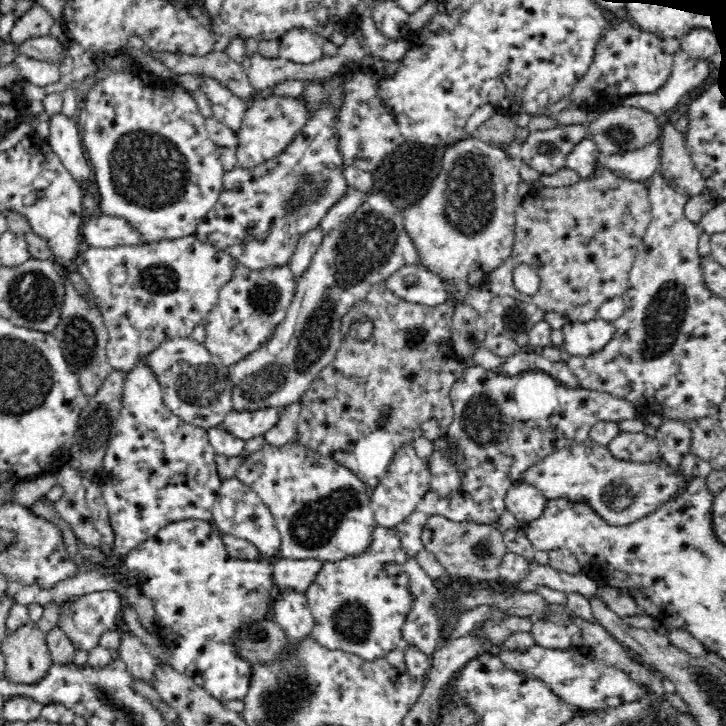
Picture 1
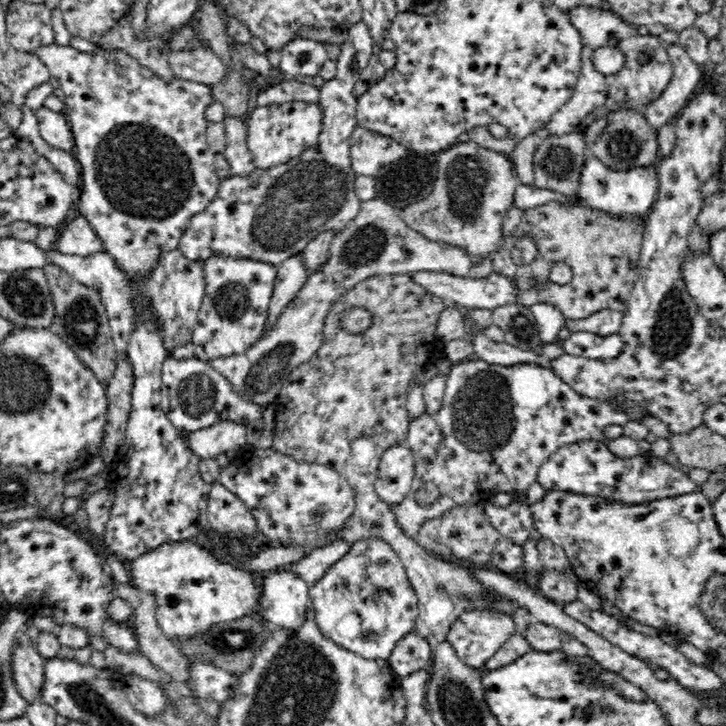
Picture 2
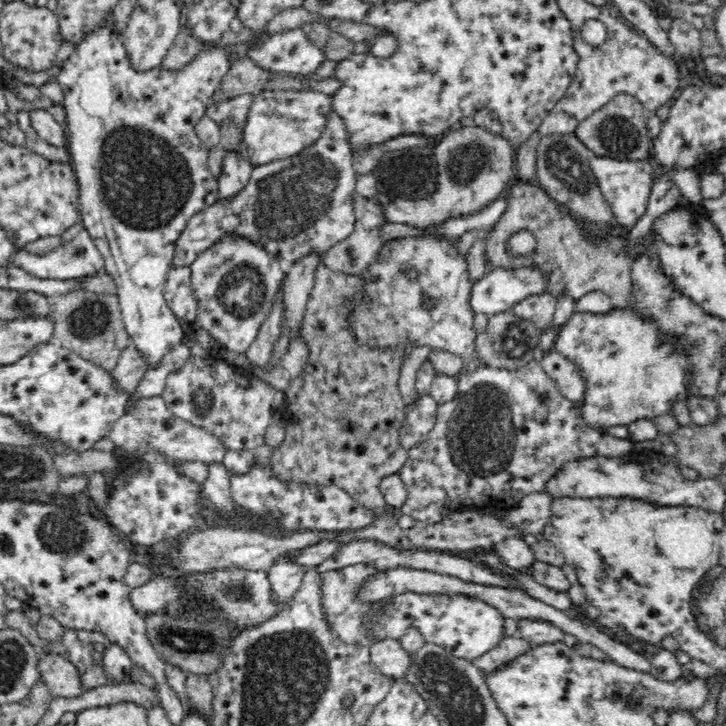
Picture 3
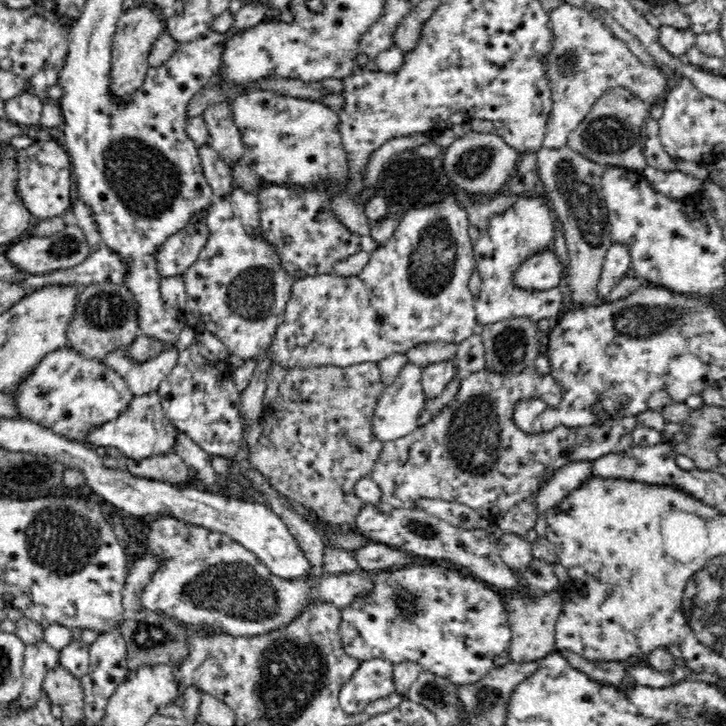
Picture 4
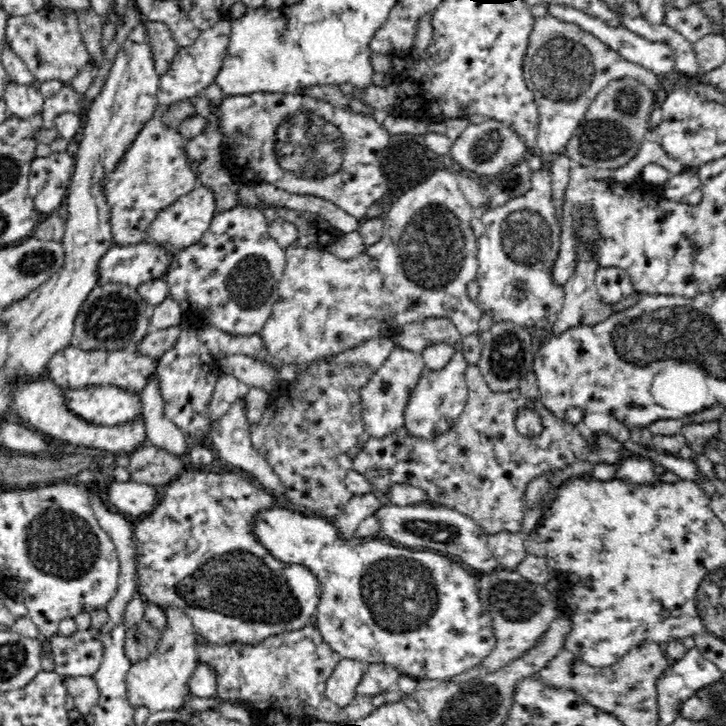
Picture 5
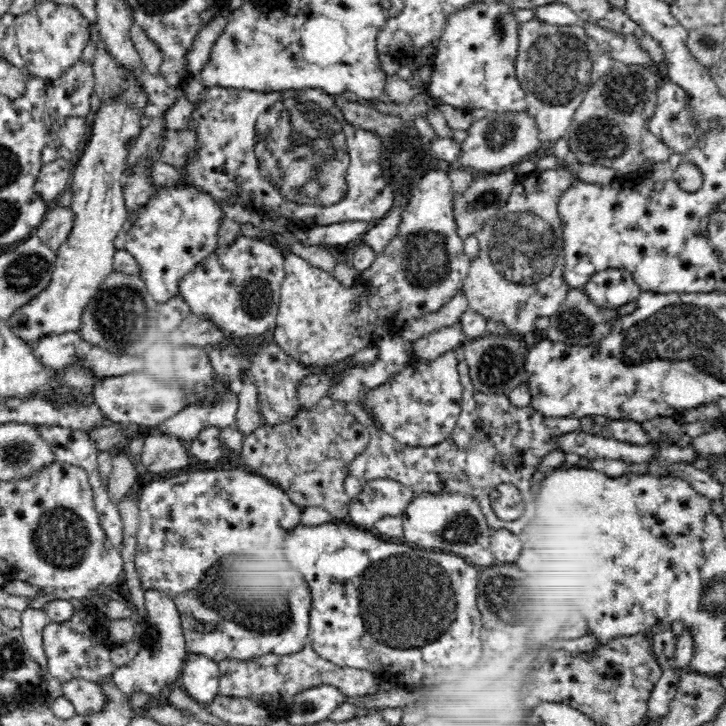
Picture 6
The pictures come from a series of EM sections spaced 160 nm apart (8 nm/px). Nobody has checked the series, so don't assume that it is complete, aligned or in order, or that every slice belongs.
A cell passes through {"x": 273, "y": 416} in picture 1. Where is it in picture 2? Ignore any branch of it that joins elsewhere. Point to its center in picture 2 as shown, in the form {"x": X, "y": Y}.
{"x": 211, "y": 443}

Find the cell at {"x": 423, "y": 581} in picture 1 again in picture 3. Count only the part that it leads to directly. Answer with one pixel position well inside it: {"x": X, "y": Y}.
{"x": 389, "y": 657}

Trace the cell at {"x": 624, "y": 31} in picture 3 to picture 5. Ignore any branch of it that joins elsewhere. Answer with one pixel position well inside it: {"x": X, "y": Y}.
{"x": 566, "y": 67}

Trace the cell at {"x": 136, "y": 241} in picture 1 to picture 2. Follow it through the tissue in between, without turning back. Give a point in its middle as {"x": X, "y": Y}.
{"x": 78, "y": 239}

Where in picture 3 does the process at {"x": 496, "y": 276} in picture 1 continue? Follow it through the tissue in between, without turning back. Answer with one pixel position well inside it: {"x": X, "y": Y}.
{"x": 573, "y": 264}

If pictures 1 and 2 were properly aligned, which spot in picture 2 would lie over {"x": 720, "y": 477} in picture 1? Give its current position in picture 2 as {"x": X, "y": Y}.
{"x": 716, "y": 480}

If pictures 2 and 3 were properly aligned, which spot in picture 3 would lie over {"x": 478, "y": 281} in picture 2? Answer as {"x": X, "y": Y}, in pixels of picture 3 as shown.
{"x": 470, "y": 284}

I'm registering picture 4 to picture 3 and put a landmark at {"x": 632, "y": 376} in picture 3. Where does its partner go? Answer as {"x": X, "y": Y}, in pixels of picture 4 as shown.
{"x": 635, "y": 365}

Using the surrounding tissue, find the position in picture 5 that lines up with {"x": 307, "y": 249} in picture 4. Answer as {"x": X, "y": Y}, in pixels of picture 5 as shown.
{"x": 303, "y": 234}

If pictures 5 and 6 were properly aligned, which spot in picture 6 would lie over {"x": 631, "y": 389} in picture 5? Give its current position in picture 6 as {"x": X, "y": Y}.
{"x": 633, "y": 385}

